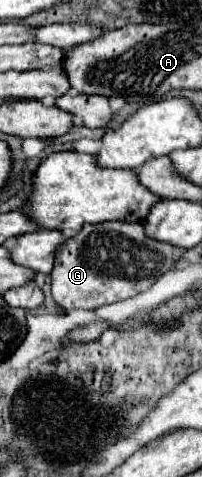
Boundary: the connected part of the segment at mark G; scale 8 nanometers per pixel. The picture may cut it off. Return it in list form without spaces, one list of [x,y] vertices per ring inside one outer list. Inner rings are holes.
[[[100,222],[86,224],[82,230],[56,248],[52,268],[52,298],[64,308],[94,310],[104,304],[120,302],[148,290],[156,278],[174,268],[172,246],[154,242],[142,234],[140,224]]]

